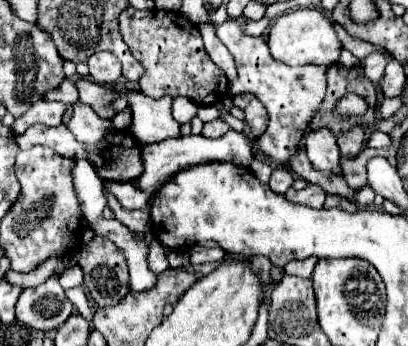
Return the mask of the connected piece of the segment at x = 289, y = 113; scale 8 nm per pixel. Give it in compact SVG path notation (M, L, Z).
M226 20L222 26L216 28L216 34L234 56L236 68L238 68L236 80L230 82L230 96L236 96L240 92L250 92L268 110L268 128L256 140L258 148L274 162L288 164L298 152L298 144L306 136L310 122L314 120L318 108L322 106L322 100L326 96L326 68L328 66L324 64L322 66L314 66L314 64L286 66L282 62L276 62L272 54L268 52L266 40L262 36L254 38L254 36L244 34L236 20Z

